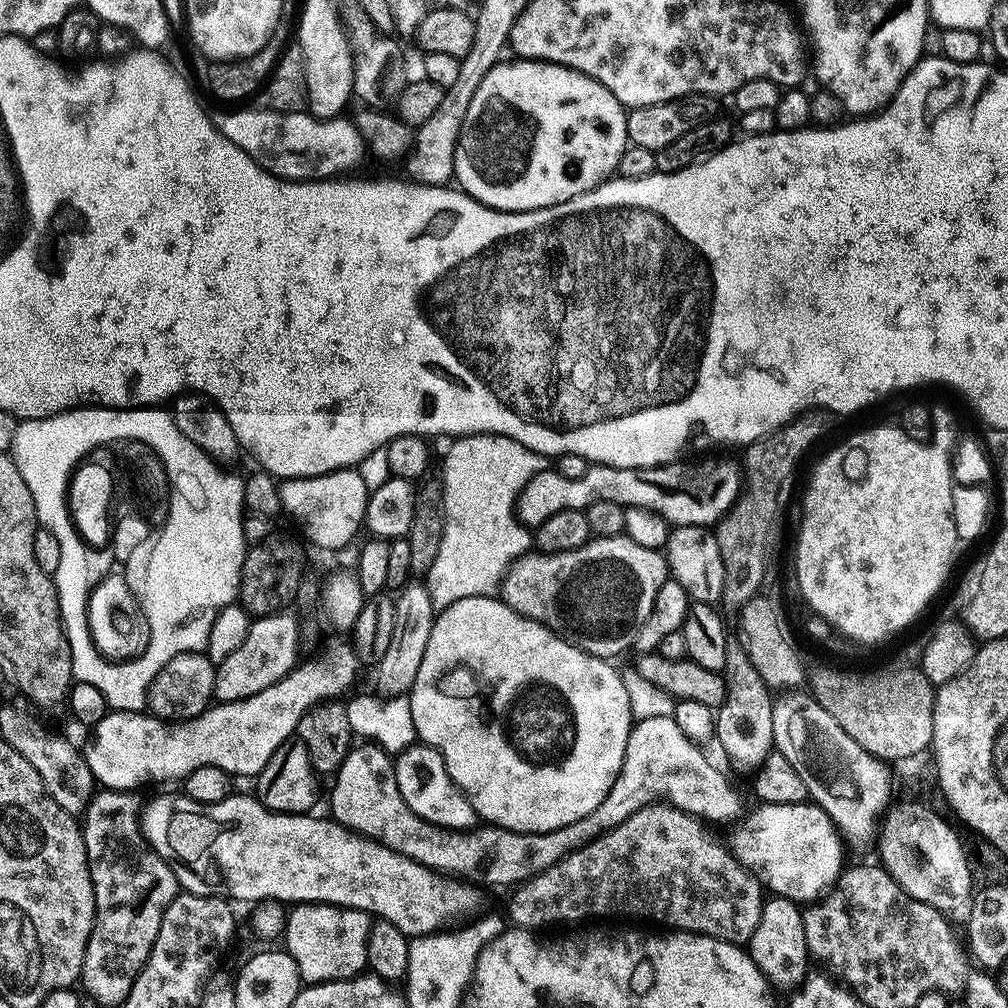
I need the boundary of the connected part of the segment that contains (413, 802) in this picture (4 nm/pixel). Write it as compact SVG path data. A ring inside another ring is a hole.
M413 742L394 760L398 790L402 790L402 798L406 798L406 806L414 810L420 818L434 822L443 828L470 829L477 827L478 817L474 806L464 797L464 791L450 778L446 770L446 762L442 762L442 754L423 742Z

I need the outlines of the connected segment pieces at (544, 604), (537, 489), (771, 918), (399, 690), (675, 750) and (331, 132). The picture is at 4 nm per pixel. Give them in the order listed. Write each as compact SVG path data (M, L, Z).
M628 535L597 536L574 550L525 552L505 569L498 585L498 596L518 614L546 625L551 632L575 644L583 652L591 656L613 658L619 652L633 647L636 631L642 622L646 622L646 614L650 614L650 606L654 606L658 590L662 590L662 582L669 576L668 562L664 559L663 551L640 546Z
M720 460L717 464L659 464L657 468L615 468L609 464L598 464L589 467L582 478L562 478L555 470L539 472L534 474L526 482L520 495L514 503L514 515L525 528L535 530L550 514L558 514L558 510L585 510L599 500L602 502L614 502L622 505L623 508L642 507L654 511L667 521L669 525L677 524L699 524L701 526L715 525L716 521L728 511L736 497L740 494L742 487L742 472L728 460Z
M773 895L765 899L764 908L758 918L758 926L754 926L754 934L748 939L746 951L773 989L800 988L810 972L808 969L810 957L806 946L801 905L797 901L788 900L785 896Z
M423 583L405 584L399 589L395 602L394 635L390 638L390 646L385 656L374 665L376 672L374 692L380 698L393 698L411 693L414 678L418 678L418 666L422 666L422 654L426 654L426 642L430 642L430 630L434 619L430 596Z
M673 715L637 721L627 738L623 770L619 772L610 794L588 816L587 823L598 824L608 831L616 828L638 809L661 800L696 818L704 819L704 788L720 788L722 770L714 766L699 748L695 741L682 734Z
M244 108L240 116L215 117L216 127L234 146L246 150L260 167L281 180L323 180L348 174L366 156L365 140L351 119L318 120L307 111L294 113Z

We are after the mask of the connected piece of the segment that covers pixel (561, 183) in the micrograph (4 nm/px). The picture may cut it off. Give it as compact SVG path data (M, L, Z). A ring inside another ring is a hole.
M512 58L509 64L507 62L495 64L490 70L490 74L486 74L486 78L482 78L482 86L478 86L478 90L474 90L474 96L470 98L470 108L466 110L454 154L455 183L468 195L475 198L479 204L484 204L487 208L496 208L500 212L533 212L539 208L552 208L578 194L586 194L590 190L594 190L615 173L618 158L622 158L622 154L629 146L626 134L627 117L624 105L618 102L618 98L614 98L614 94L610 94L610 90L606 90L606 86L602 86L602 82L598 82L578 70L561 64L550 64L543 60L525 60L523 58Z

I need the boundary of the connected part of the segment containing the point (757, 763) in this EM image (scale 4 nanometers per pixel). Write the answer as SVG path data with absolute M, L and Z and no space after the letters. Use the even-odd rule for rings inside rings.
M732 646L728 649L726 666L723 670L728 693L725 704L715 713L715 739L720 739L720 748L728 755L728 760L736 768L744 772L755 773L764 766L773 751L774 718L772 717L773 693L763 678L754 670L754 662L750 662L743 648Z

